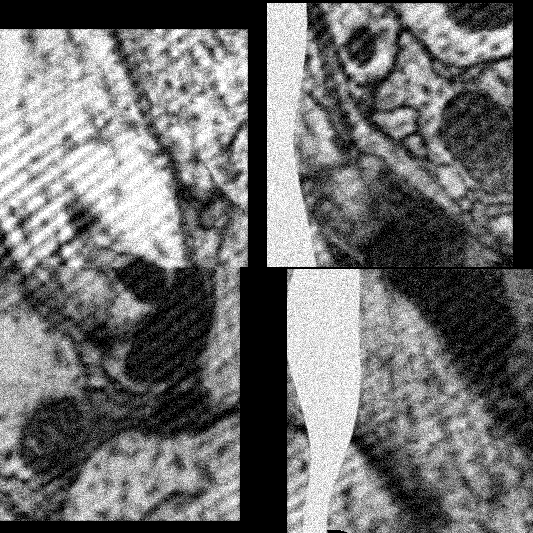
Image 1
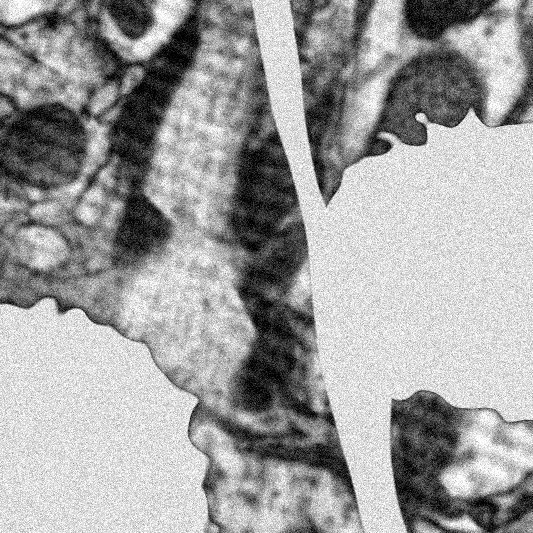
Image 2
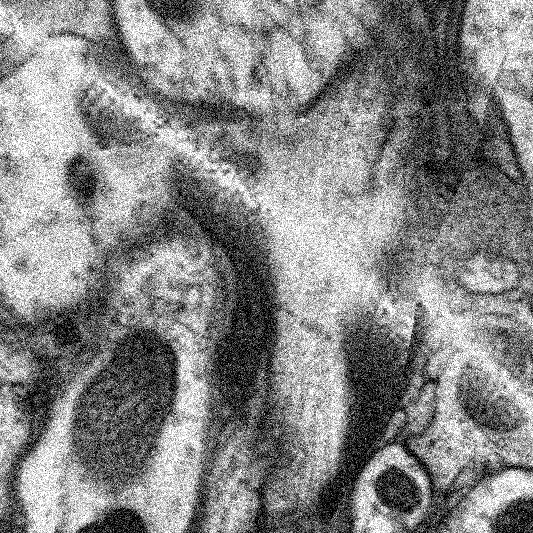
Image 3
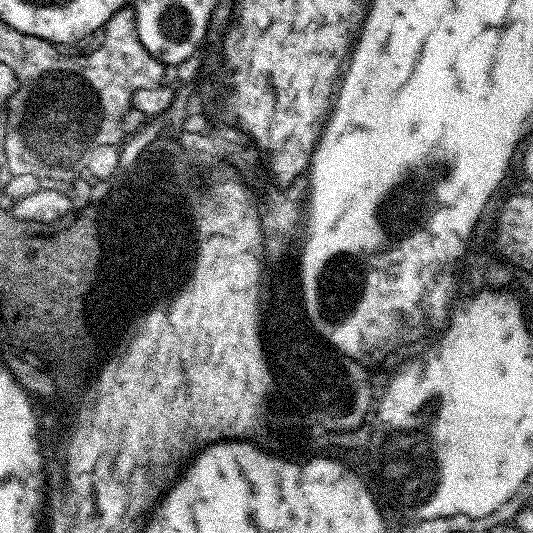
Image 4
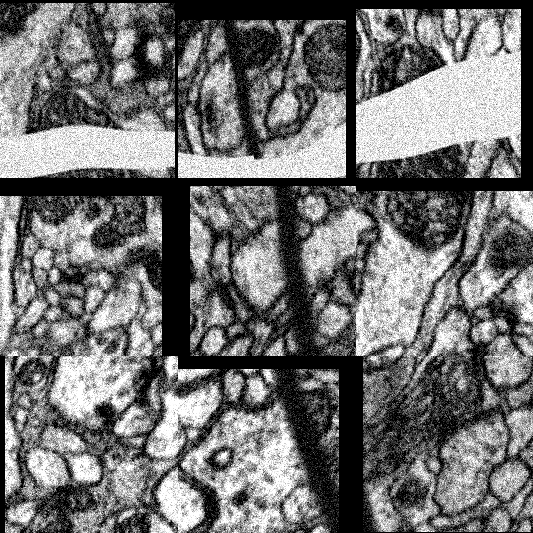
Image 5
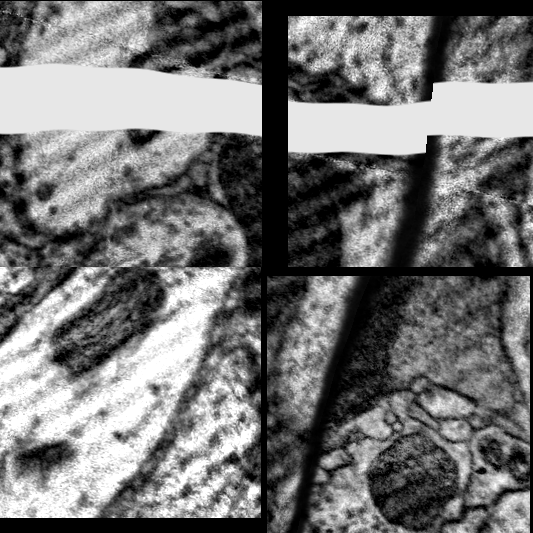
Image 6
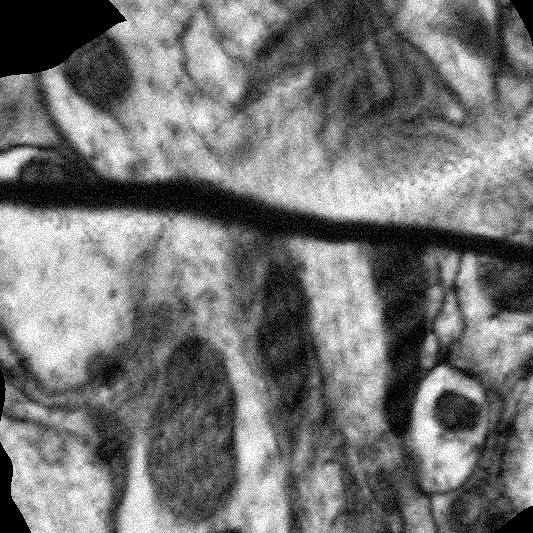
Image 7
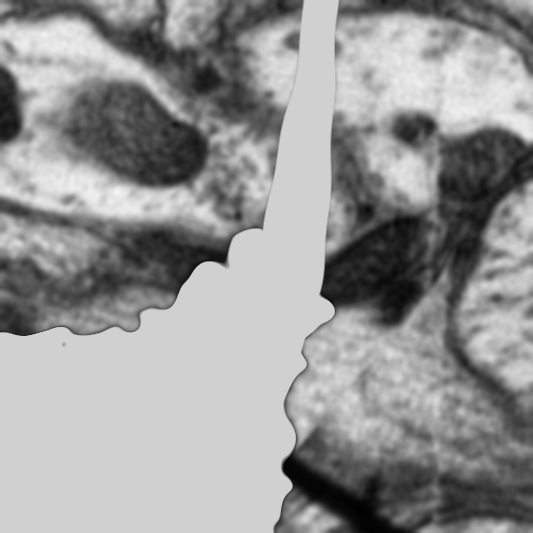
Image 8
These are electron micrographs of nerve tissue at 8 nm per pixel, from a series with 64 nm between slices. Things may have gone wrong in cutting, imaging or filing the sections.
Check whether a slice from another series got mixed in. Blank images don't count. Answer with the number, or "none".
5

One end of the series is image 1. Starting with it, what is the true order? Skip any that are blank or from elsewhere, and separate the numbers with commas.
1, 4, 6, 8, 3, 7, 2

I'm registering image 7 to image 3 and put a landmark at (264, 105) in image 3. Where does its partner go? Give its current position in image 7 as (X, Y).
(199, 116)

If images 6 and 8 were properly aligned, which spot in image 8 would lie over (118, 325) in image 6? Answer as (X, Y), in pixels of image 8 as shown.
(142, 146)

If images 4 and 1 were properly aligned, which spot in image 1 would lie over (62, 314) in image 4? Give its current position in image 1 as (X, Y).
(532, 338)

